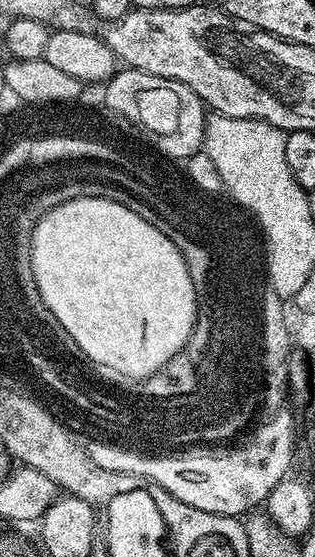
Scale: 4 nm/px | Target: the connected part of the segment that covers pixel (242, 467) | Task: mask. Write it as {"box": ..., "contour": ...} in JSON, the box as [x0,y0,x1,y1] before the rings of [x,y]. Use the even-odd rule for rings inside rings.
{"box":[88,409,294,517],"contour":[[[286,409],[279,410],[273,417],[275,419],[268,420],[263,427],[255,426],[250,432],[255,431],[239,447],[195,445],[183,446],[173,453],[166,453],[170,455],[137,455],[139,452],[134,449],[119,449],[113,445],[94,445],[91,446],[94,448],[89,448],[88,454],[102,470],[136,475],[160,485],[160,489],[172,493],[176,501],[184,501],[184,505],[192,505],[192,509],[204,509],[204,513],[242,517],[261,508],[272,493],[272,489],[276,489],[276,485],[280,485],[280,481],[291,474],[290,466],[294,463],[294,419]]]}

